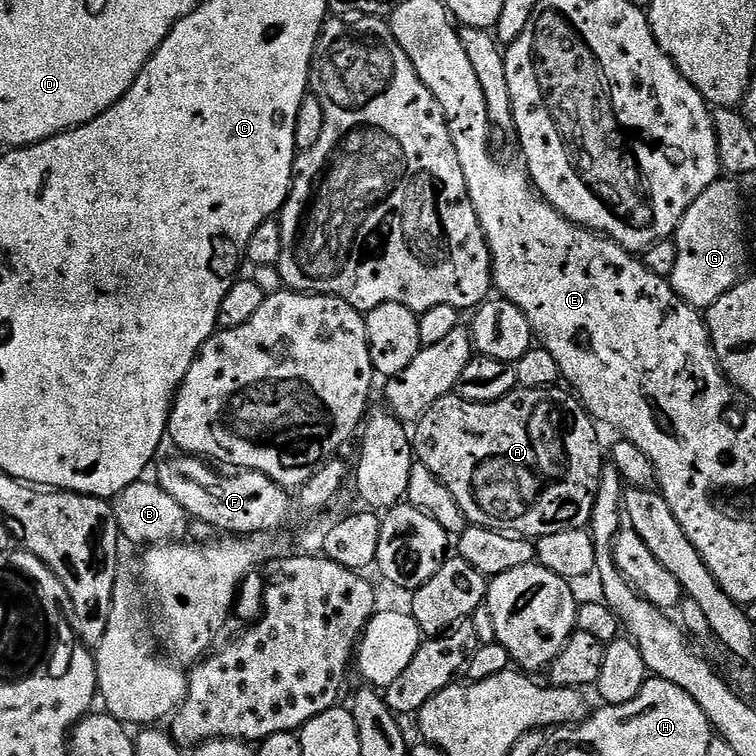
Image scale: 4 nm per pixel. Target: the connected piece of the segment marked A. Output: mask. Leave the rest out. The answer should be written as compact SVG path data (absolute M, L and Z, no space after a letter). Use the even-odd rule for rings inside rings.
M560 386L550 388L521 388L517 387L507 392L501 400L492 400L489 404L475 404L464 400L461 396L449 394L438 402L434 402L422 419L417 420L411 433L414 456L419 463L434 474L454 494L454 502L463 510L469 525L478 528L492 528L495 532L515 534L521 538L539 538L546 534L558 534L558 530L587 529L592 519L592 510L596 501L596 492L600 489L600 474L606 467L606 460L600 457L600 440L596 437L597 425L594 423L584 405L576 399L571 391Z

